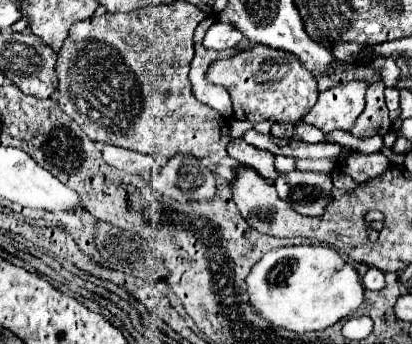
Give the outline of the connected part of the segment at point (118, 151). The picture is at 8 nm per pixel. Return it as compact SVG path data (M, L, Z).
M103 144L103 160L119 170L125 170L129 174L139 174L143 178L149 178L153 170L153 158L135 150L125 150L113 144Z

